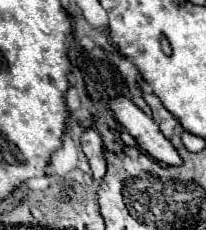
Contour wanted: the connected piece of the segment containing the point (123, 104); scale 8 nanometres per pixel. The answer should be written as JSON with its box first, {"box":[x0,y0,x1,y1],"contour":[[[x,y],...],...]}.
{"box":[109,96,181,164],"contour":[[[125,96],[111,98],[109,108],[115,114],[117,122],[137,140],[143,152],[165,164],[181,164],[181,158],[173,144],[161,134],[157,124],[147,114],[143,114],[131,100],[127,100]]]}

